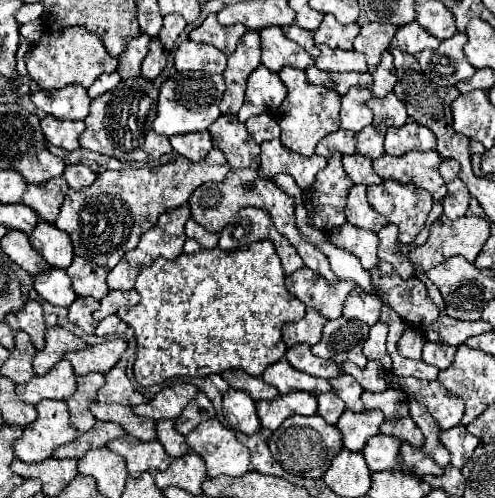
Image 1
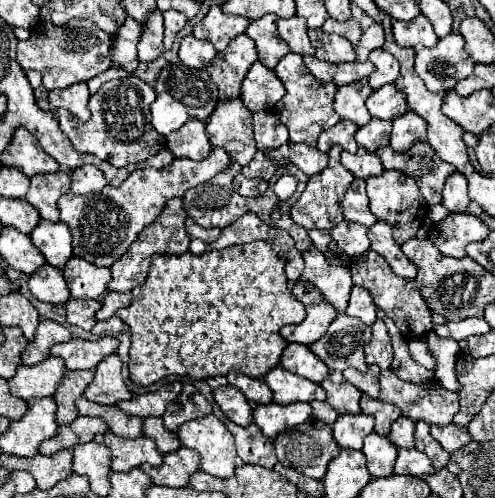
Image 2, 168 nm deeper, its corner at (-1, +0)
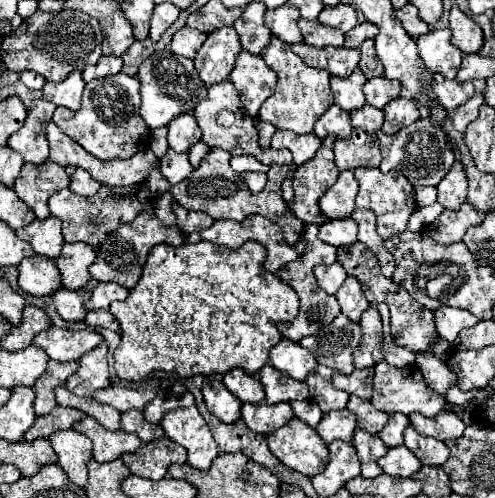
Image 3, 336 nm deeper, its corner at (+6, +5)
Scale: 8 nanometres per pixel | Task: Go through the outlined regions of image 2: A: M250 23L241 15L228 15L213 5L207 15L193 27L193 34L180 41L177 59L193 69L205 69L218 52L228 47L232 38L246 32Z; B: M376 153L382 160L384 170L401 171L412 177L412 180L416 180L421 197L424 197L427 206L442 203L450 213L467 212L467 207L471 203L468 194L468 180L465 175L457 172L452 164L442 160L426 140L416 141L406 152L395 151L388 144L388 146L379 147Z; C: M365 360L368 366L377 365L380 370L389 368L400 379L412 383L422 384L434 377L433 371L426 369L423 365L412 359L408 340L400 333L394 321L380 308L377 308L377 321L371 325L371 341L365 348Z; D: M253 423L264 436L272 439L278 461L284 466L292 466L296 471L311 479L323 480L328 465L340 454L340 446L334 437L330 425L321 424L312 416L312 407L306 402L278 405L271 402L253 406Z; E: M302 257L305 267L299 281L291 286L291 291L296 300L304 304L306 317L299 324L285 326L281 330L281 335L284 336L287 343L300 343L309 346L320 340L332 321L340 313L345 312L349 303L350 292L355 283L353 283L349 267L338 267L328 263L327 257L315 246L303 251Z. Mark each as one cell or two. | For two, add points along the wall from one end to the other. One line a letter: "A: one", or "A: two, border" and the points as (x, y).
A: two, border (193, 33), (197, 38), (209, 40), (218, 51)
B: two, border (456, 172), (444, 181), (440, 194), (441, 202)
C: two, border (377, 320), (379, 319), (385, 325), (390, 338), (393, 356), (389, 368)
D: two, border (311, 417), (294, 427), (280, 432), (272, 439)
E: two, border (299, 280), (306, 280), (312, 283), (339, 313)

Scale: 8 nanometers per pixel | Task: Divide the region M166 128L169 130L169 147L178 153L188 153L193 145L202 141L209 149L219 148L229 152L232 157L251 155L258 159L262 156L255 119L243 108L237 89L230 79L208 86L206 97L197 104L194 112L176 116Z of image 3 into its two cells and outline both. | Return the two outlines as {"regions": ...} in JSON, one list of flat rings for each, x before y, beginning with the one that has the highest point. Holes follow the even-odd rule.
{"regions":[[[230,79,208,86,206,97,197,104,193,115,202,131,201,141,205,142,209,149,219,148,229,152,232,157,251,155,258,159,262,156,255,119,243,108,237,89]],[[193,113,176,116,168,128,169,147,178,153,188,153,188,150,201,141,202,131]]]}

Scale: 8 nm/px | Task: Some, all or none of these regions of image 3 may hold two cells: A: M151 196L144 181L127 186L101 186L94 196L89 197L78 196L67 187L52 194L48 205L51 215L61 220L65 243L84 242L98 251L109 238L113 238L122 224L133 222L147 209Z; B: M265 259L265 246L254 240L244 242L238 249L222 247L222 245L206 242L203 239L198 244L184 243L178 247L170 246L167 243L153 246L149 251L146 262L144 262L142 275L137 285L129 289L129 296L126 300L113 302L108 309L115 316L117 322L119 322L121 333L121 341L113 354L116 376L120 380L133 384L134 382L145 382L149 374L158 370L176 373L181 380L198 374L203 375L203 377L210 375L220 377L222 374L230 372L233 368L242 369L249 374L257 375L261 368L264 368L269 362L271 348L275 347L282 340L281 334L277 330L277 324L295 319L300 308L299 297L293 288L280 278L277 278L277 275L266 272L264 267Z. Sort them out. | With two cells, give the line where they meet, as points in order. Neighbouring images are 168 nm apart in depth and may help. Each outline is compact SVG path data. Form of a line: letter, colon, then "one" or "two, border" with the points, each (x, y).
A: one
B: one

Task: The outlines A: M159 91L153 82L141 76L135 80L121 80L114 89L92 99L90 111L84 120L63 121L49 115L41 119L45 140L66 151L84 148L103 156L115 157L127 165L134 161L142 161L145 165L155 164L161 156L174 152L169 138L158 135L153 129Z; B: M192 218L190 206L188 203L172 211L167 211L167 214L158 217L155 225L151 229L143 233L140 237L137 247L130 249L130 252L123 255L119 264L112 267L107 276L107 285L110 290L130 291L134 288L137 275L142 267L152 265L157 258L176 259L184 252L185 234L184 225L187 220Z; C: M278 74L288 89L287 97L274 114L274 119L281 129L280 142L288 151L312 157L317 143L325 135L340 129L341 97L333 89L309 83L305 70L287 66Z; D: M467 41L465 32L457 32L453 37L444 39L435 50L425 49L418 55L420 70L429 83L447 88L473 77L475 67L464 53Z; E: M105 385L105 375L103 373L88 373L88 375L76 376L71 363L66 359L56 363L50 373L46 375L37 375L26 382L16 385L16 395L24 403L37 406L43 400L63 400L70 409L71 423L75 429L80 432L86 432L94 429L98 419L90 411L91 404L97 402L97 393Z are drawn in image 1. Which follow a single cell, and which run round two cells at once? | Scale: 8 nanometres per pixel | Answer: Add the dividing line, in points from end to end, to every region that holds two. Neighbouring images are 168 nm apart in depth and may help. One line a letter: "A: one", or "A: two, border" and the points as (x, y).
A: two, border (84, 120), (85, 128), (78, 138), (80, 147)
B: one
C: one
D: one
E: two, border (76, 376), (75, 390), (64, 400)

